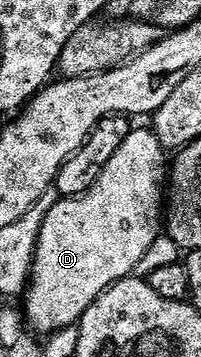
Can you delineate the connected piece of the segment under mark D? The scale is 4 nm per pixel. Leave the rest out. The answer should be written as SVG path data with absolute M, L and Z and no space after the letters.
M132 129L131 134L125 140L125 144L121 144L121 148L117 148L117 156L113 156L113 160L109 160L109 164L105 164L105 168L101 172L101 176L97 176L97 184L93 184L93 188L89 188L89 192L85 192L79 198L64 198L45 216L45 220L41 224L41 232L39 233L39 243L35 245L35 257L30 263L31 266L31 287L27 290L27 306L25 305L25 317L27 325L35 331L39 336L50 336L57 330L66 330L74 327L83 314L99 299L114 282L120 282L123 278L130 278L135 273L137 264L141 264L141 256L145 256L145 252L149 252L149 248L153 248L153 244L161 237L161 227L165 222L165 186L164 183L169 178L169 162L165 157L163 145L160 144L159 138L155 134L154 129L139 130Z

